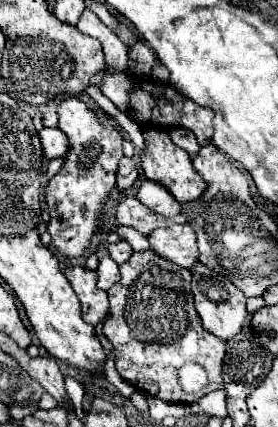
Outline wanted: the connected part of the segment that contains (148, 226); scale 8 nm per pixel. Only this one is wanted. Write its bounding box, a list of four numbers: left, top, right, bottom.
[116,195,187,235]

